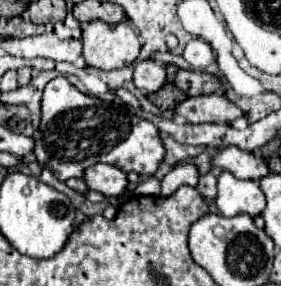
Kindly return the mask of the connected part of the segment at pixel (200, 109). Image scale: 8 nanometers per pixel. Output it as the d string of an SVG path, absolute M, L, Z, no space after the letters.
M217 93L189 97L175 107L175 113L185 117L189 123L233 123L237 117L243 117L235 103Z

